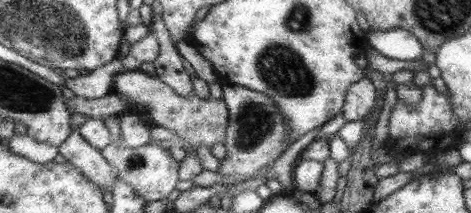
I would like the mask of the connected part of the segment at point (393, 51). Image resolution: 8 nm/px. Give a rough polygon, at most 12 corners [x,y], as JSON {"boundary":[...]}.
{"boundary":[[401,28],[370,30],[370,48],[392,60],[417,60],[424,47]]}

